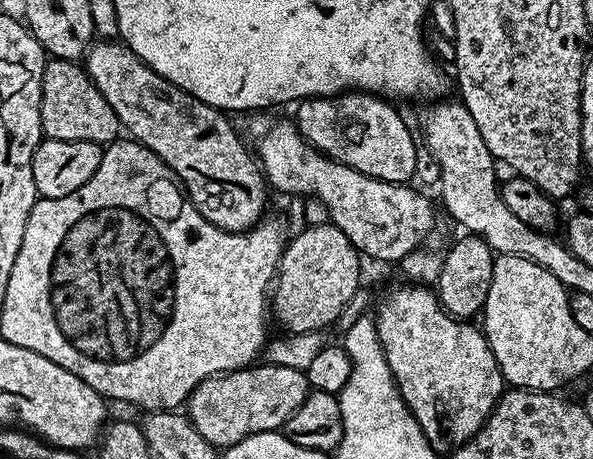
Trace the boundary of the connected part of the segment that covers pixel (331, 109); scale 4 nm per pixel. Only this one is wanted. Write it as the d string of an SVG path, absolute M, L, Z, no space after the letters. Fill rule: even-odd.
M341 92L339 96L318 96L303 101L294 117L294 123L312 147L332 160L350 166L370 178L391 184L408 184L415 177L415 146L410 130L402 122L399 111L391 108L387 99L367 92Z

